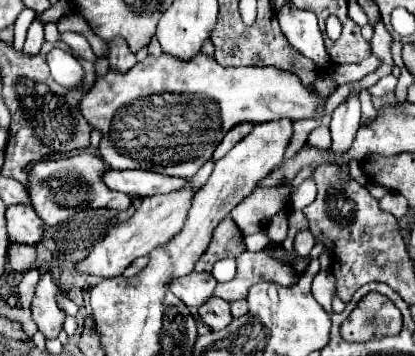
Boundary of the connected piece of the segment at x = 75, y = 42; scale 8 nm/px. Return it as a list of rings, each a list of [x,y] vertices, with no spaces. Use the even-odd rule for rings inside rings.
[[[69,31],[69,33],[61,33],[59,39],[65,41],[65,43],[73,49],[75,55],[79,55],[79,57],[95,63],[95,53],[91,51],[91,45],[89,45],[89,41],[85,39],[85,35],[81,35],[81,33],[71,33],[71,31]]]

